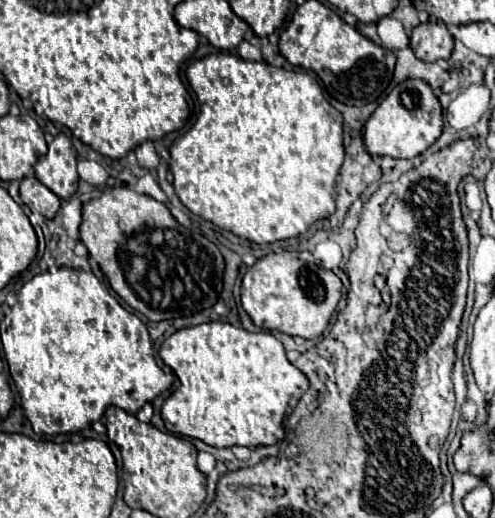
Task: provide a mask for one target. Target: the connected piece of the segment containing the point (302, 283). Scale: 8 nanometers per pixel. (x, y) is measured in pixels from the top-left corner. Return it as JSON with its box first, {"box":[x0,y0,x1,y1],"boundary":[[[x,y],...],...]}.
{"box":[241,250,341,340],"boundary":[[[305,250],[267,254],[243,276],[241,304],[255,326],[271,332],[317,340],[327,330],[339,298],[341,280],[331,270],[325,270],[321,262]]]}

